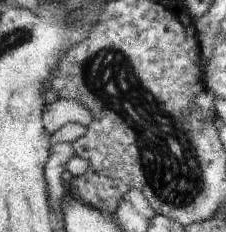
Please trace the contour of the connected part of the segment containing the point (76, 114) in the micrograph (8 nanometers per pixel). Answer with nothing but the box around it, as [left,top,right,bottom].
[41,98,94,134]

